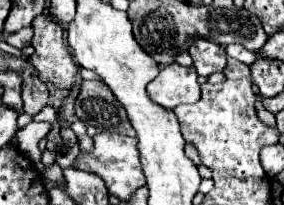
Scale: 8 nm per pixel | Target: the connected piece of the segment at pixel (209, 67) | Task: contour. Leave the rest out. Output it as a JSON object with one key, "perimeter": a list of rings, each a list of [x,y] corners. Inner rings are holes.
{"perimeter":[[[195,38],[189,46],[189,54],[199,76],[211,76],[213,72],[221,72],[227,64],[225,50],[207,38]]]}

